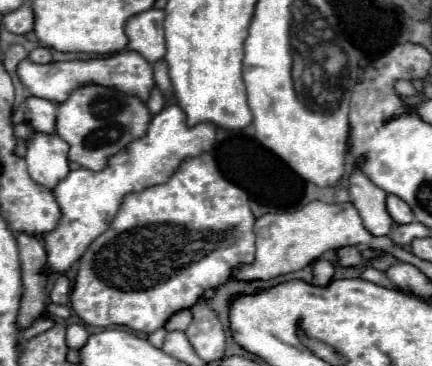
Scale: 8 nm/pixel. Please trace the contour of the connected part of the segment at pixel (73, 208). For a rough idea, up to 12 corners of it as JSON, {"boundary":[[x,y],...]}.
{"boundary":[[170,104],[102,172],[72,170],[52,190],[58,226],[42,238],[66,272],[128,192],[164,184],[214,146]]}

